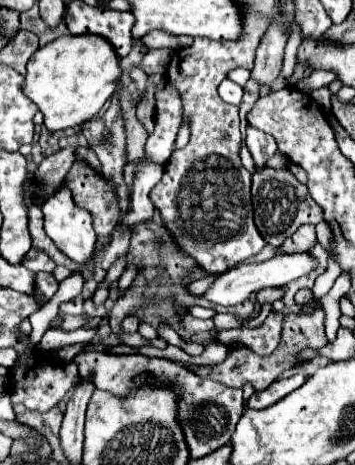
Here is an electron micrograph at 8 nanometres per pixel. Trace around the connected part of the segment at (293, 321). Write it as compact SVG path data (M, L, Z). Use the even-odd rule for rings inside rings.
M318 309L314 313L310 313L308 317L300 317L298 313L286 313L284 315L284 325L282 325L282 339L280 345L276 347L276 351L268 357L260 357L254 355L254 351L250 351L248 347L228 347L228 355L222 363L218 365L190 365L188 369L194 371L200 377L210 377L214 381L220 381L228 387L236 387L242 389L246 383L250 383L254 387L254 391L262 391L266 389L272 381L276 381L286 369L292 369L296 365L300 365L304 359L300 357L302 349L310 347L310 349L320 349L326 345L326 335L324 335L324 311Z

